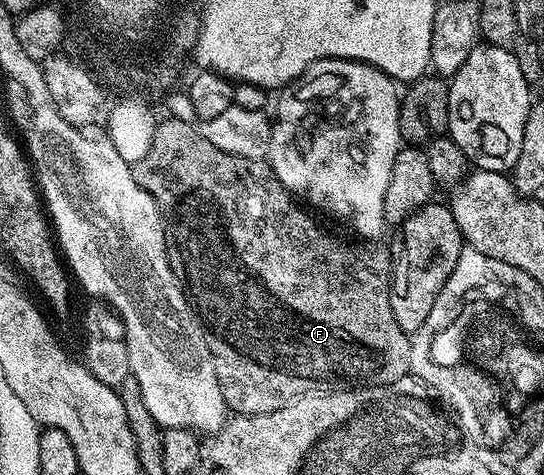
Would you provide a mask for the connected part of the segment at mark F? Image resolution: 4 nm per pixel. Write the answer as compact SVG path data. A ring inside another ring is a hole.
M171 118L159 119L154 126L152 134L152 146L148 146L148 154L144 154L144 158L140 158L140 162L132 165L134 169L134 177L136 182L144 190L148 190L148 194L152 194L152 198L156 202L156 206L162 212L162 218L166 221L166 249L168 250L168 258L172 270L178 274L179 280L182 282L183 288L186 290L187 297L194 309L194 315L208 329L210 341L210 353L214 355L214 365L216 366L216 378L220 390L224 394L224 402L227 409L231 413L241 414L243 416L259 416L260 414L268 414L272 410L280 410L285 404L291 400L297 400L300 396L313 393L315 390L338 390L343 386L385 386L392 382L400 382L406 376L411 375L409 358L413 356L410 349L411 337L400 326L400 322L396 322L396 314L392 314L392 298L390 297L390 274L392 271L391 253L386 253L378 242L359 242L354 240L341 240L338 236L329 236L304 209L301 208L299 201L286 189L283 184L278 181L276 174L272 171L269 163L265 159L253 160L252 158L236 157L234 154L225 153L217 146L212 146L208 138L193 123L188 121L180 121Z

